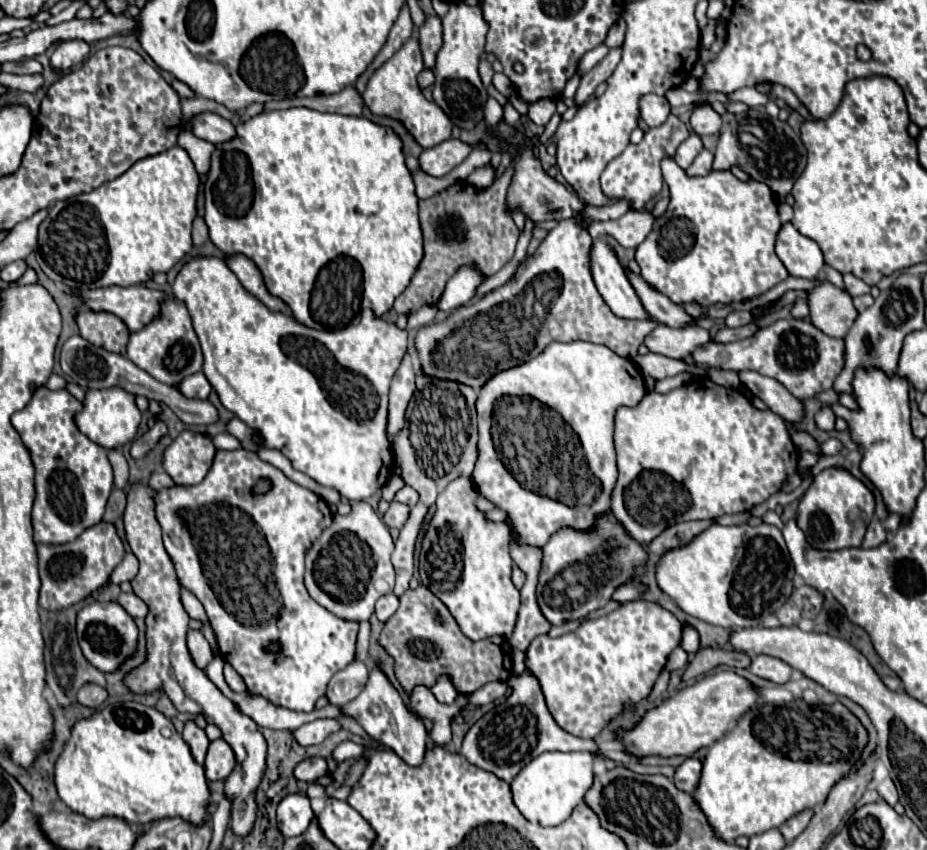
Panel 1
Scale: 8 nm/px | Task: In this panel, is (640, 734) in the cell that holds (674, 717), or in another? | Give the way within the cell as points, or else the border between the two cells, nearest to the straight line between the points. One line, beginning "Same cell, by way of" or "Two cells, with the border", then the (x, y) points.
Same cell, by way of (660, 727)

